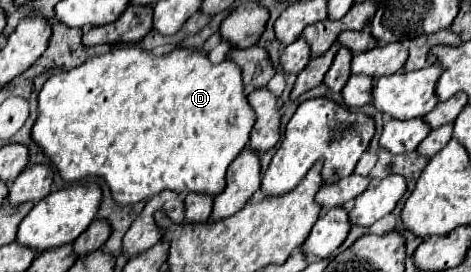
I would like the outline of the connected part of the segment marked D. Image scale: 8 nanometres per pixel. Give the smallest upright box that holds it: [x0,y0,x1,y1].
[32,46,254,208]

